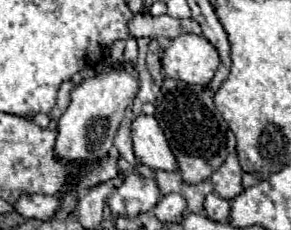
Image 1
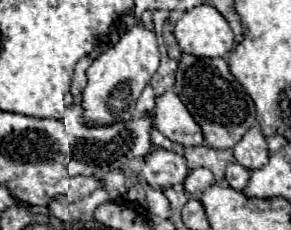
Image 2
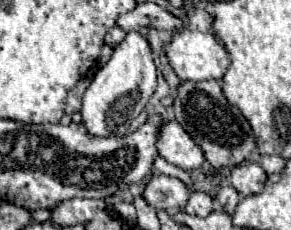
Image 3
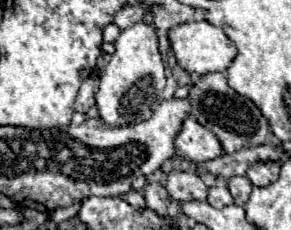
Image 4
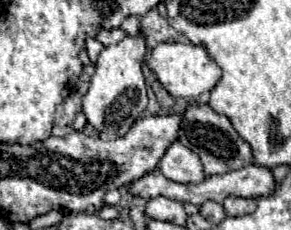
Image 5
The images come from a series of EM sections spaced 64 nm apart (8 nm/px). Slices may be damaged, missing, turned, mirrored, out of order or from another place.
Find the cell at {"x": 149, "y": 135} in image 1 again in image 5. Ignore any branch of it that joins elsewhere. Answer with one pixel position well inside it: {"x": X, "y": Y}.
{"x": 179, "y": 165}

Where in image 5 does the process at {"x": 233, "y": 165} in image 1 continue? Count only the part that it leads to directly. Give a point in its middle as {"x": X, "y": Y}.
{"x": 235, "y": 207}

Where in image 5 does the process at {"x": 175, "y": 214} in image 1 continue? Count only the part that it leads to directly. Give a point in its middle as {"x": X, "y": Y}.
{"x": 197, "y": 223}

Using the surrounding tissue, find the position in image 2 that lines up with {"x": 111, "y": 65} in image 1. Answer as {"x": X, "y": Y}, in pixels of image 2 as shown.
{"x": 126, "y": 41}

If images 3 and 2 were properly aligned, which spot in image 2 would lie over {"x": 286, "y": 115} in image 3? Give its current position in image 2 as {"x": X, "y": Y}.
{"x": 290, "y": 93}

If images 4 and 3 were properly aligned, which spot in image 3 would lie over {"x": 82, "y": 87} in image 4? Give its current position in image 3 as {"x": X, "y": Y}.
{"x": 73, "y": 90}

